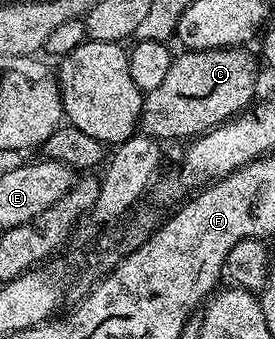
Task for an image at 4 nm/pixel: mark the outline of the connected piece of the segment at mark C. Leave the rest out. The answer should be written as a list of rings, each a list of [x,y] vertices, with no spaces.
[[[234,47],[178,52],[163,83],[155,91],[144,94],[140,132],[162,143],[176,137],[196,139],[250,108],[252,97],[257,93],[257,61],[249,51],[245,47]]]

